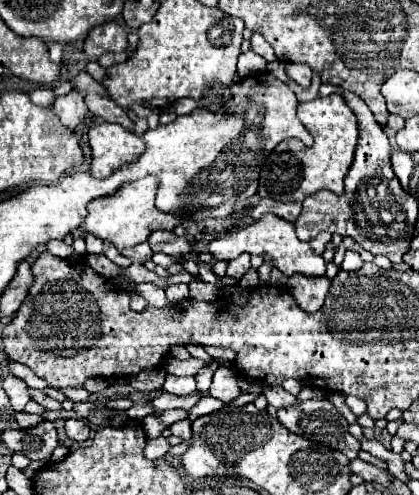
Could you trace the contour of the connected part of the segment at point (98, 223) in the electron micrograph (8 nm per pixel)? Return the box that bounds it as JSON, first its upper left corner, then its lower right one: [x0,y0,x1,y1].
[81,176,179,252]

